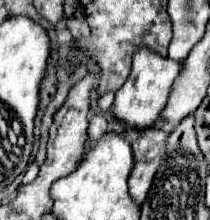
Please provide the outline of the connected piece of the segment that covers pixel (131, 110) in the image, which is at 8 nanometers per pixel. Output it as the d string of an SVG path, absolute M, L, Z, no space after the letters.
M138 48L134 52L132 72L126 84L116 92L116 98L112 104L114 118L118 118L120 122L132 128L150 128L160 118L160 112L166 106L172 82L178 78L180 70L182 70L182 64L174 60L166 60L158 56L158 53L152 52L150 48Z

